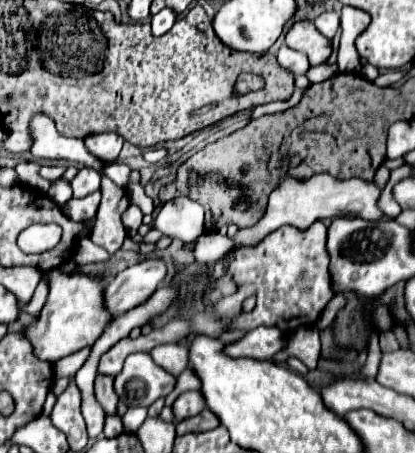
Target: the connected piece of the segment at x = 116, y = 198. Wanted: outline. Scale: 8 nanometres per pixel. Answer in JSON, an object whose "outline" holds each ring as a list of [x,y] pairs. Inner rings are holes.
{"outline":[[[102,175],[100,191],[102,191],[102,205],[98,207],[90,239],[96,245],[104,247],[108,253],[116,253],[127,236],[126,229],[122,227],[122,213],[130,205],[128,193],[126,189],[114,185],[106,175]]]}

